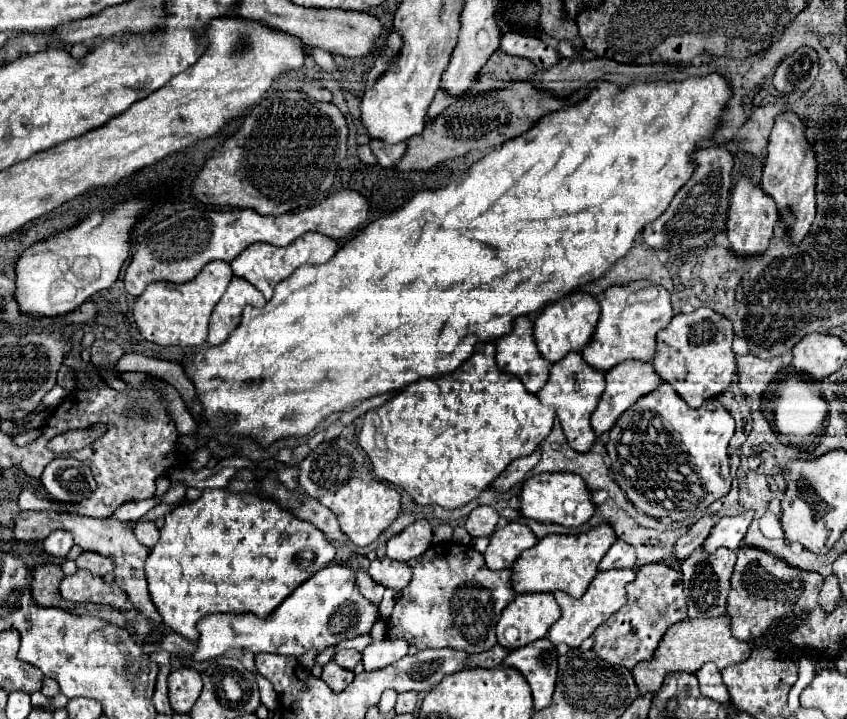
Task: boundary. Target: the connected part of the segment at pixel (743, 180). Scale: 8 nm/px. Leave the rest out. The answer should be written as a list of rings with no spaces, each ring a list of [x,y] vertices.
[[[741,176],[731,192],[731,210],[727,220],[729,248],[739,256],[761,254],[773,236],[773,226],[777,220],[779,220],[779,214],[773,198],[769,198],[769,194],[761,190],[761,184],[755,184],[749,176]]]

